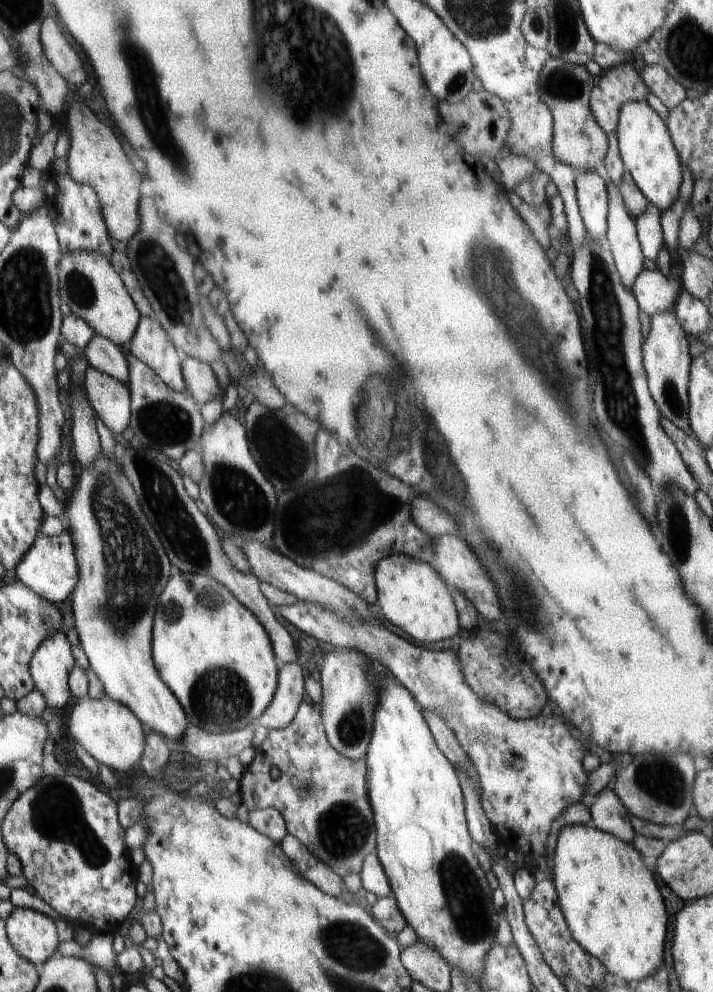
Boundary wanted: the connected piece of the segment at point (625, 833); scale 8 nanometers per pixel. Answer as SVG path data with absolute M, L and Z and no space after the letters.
M602 789L590 808L592 826L631 844L636 834L629 817L630 814L614 791Z

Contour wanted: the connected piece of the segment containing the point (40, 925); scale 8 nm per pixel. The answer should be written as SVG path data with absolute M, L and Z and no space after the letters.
M17 907L7 922L9 937L16 950L39 969L58 955L60 936L56 921L51 916Z

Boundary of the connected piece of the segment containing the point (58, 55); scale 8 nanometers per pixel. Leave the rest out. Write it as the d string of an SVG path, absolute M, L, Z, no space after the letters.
M50 16L45 20L42 42L49 61L70 84L79 87L88 82L88 70L84 69L82 54L68 38L64 26L60 26L58 16Z

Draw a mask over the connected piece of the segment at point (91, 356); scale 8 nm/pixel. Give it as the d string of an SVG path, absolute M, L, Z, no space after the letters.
M96 335L88 348L84 350L84 354L92 367L129 384L131 370L126 351L113 340Z

